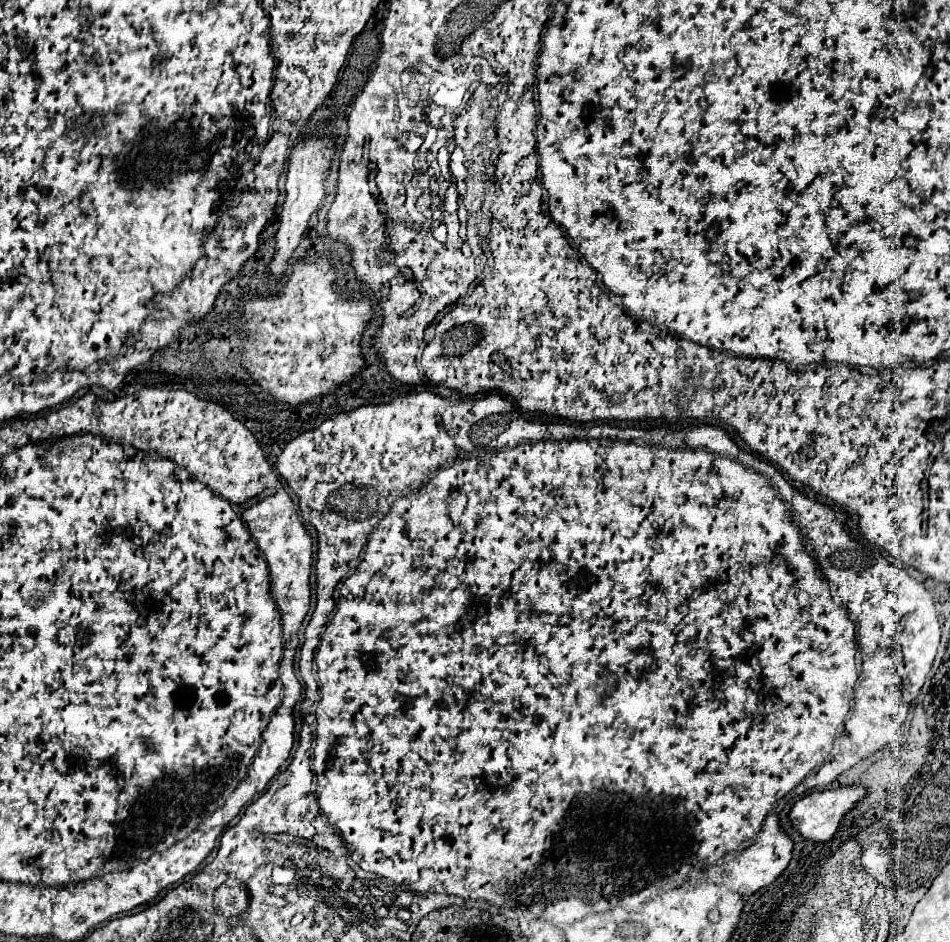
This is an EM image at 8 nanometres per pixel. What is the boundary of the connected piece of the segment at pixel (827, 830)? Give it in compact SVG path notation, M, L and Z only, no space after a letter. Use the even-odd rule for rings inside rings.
M859 786L811 792L793 804L789 820L805 840L829 842L843 814L849 812L863 796L865 788Z

